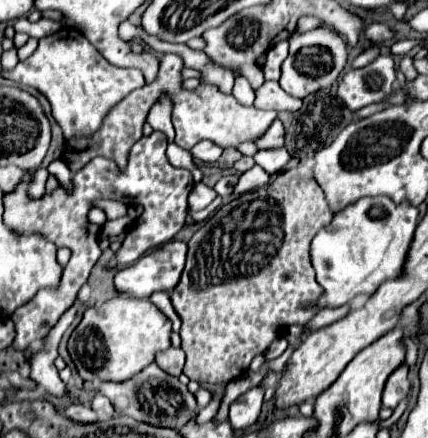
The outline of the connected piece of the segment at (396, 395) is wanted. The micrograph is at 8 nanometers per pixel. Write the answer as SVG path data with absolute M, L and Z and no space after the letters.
M400 366L396 372L390 374L386 388L384 388L384 396L382 396L382 404L386 408L396 408L398 402L402 398L406 398L410 392L410 382L408 382L408 368Z

